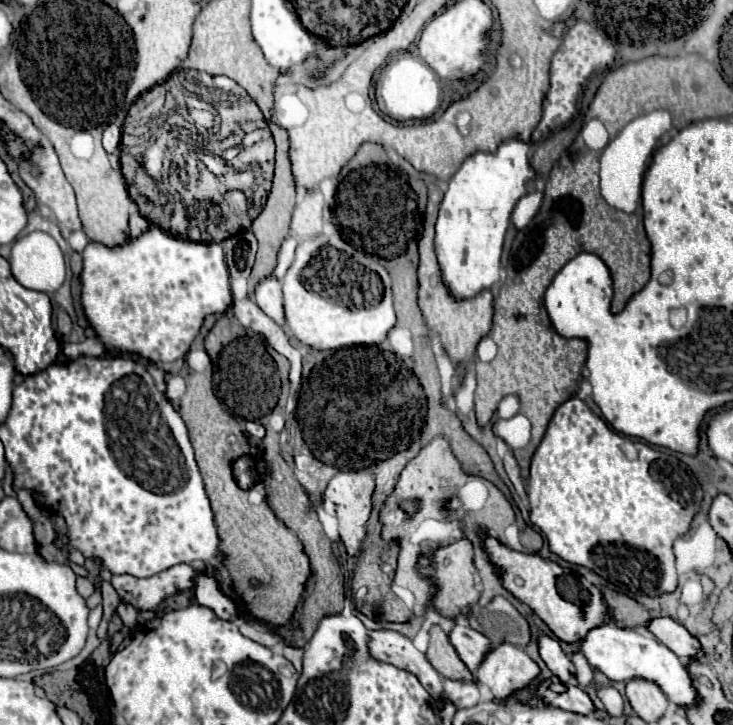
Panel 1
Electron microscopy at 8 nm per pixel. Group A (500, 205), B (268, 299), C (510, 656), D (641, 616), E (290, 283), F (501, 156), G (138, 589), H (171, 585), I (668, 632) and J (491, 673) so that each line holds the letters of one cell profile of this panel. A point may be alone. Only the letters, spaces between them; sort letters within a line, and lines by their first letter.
A F
B
C J
D
E
G H
I

